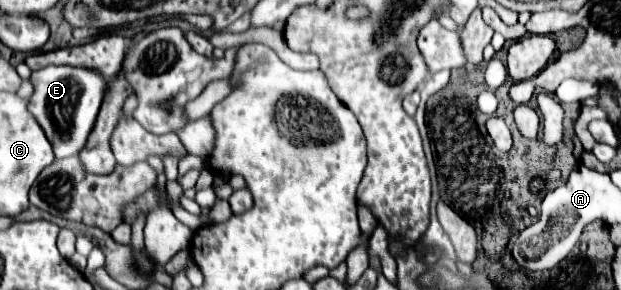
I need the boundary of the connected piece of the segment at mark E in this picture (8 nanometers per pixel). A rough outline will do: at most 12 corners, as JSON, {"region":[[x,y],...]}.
{"region":[[93,68],[31,74],[29,112],[55,158],[79,154],[105,94]]}

